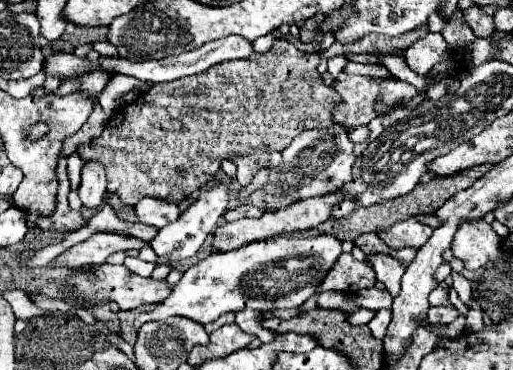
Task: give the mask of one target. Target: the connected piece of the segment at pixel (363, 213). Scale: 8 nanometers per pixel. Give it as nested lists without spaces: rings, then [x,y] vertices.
[[[476,165],[476,169],[466,169],[464,173],[456,173],[456,177],[432,177],[428,183],[418,183],[416,189],[412,189],[412,193],[406,193],[402,197],[396,197],[396,199],[388,199],[388,201],[382,201],[378,205],[372,205],[372,207],[358,207],[354,213],[350,213],[348,217],[344,219],[328,219],[326,223],[318,225],[316,229],[312,231],[304,231],[304,233],[294,233],[294,235],[308,235],[308,233],[332,233],[336,235],[338,239],[346,241],[346,239],[356,239],[358,235],[364,235],[364,233],[378,233],[380,229],[390,229],[392,225],[408,219],[408,217],[414,217],[414,215],[420,215],[420,213],[426,213],[426,215],[432,215],[436,213],[436,209],[442,207],[444,201],[448,201],[452,195],[456,195],[458,191],[462,189],[468,189],[478,177],[482,177],[490,167],[494,165]]]

